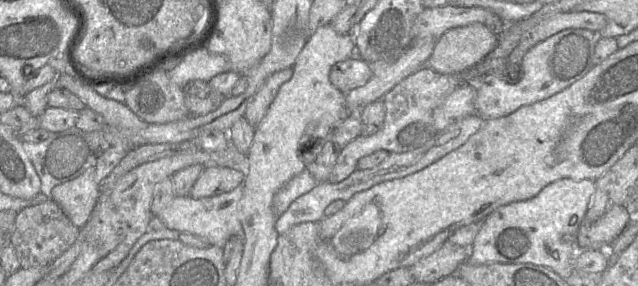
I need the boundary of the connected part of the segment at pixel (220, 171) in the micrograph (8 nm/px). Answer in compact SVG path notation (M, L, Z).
M208 166L198 177L189 196L201 199L228 193L241 185L245 178L246 176L239 170Z

